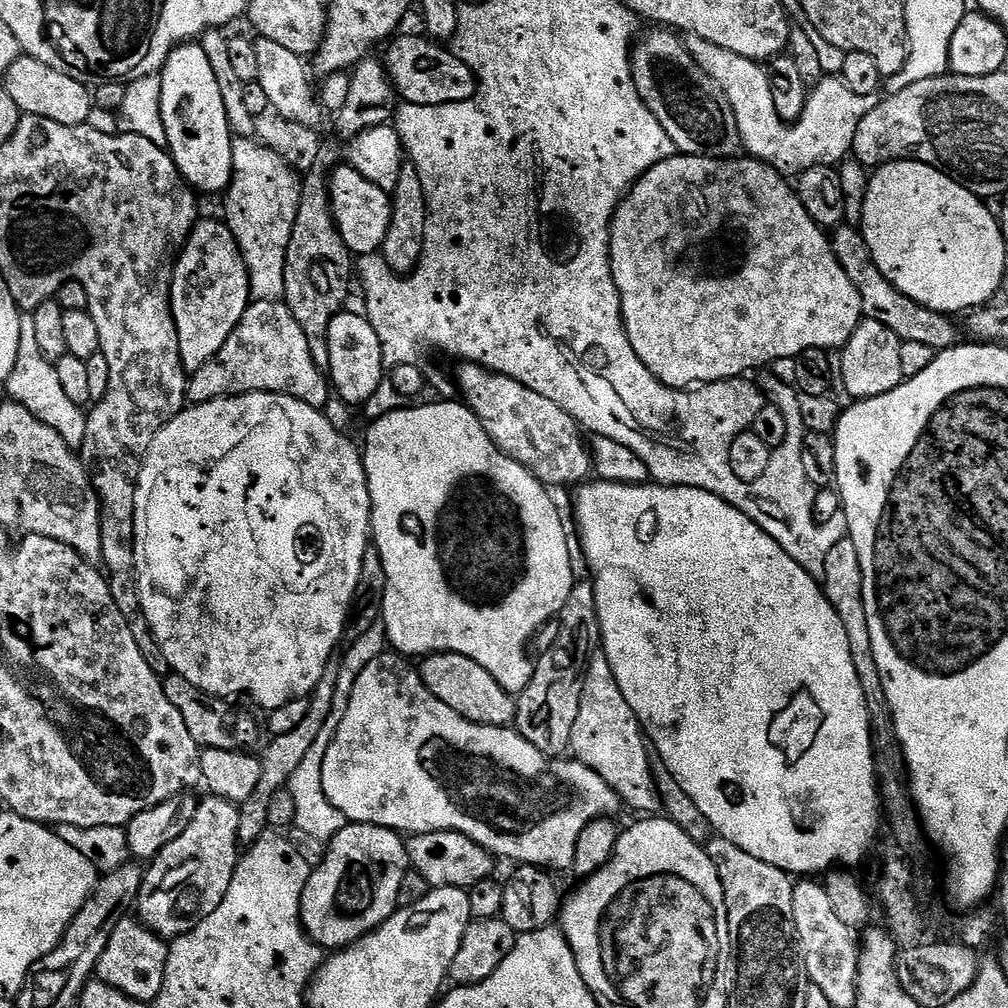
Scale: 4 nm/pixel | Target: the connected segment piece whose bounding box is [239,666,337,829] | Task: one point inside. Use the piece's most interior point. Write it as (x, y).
(280, 760)

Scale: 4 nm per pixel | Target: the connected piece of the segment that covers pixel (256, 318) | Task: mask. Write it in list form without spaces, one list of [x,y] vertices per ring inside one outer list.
[[[253,299],[242,314],[238,326],[224,340],[224,345],[216,351],[211,360],[207,360],[197,372],[191,373],[186,384],[186,396],[192,404],[201,404],[211,400],[220,400],[223,396],[241,396],[247,392],[283,392],[290,398],[298,398],[311,408],[323,409],[330,397],[330,384],[325,373],[316,365],[317,357],[312,351],[306,334],[302,334],[302,326],[294,318],[288,305],[280,300]]]

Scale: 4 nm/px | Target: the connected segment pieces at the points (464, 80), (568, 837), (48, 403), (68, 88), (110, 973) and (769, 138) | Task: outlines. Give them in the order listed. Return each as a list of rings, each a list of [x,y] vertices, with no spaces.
[[[397,35],[387,45],[389,48],[386,73],[395,95],[403,103],[442,106],[454,102],[466,102],[473,96],[476,92],[476,76],[470,70],[470,66],[466,66],[466,62],[460,60],[455,51],[448,49],[447,52],[446,49],[436,45],[439,43],[431,42],[426,38],[419,40],[416,36],[399,36]]]
[[[392,650],[381,652],[374,662],[370,662],[361,672],[356,675],[356,681],[352,683],[352,692],[348,696],[348,705],[342,714],[342,718],[335,725],[336,733],[328,744],[328,749],[322,752],[321,778],[322,790],[325,798],[338,811],[345,816],[348,822],[354,824],[373,824],[389,828],[401,834],[419,834],[421,832],[461,832],[466,838],[473,840],[478,846],[482,846],[493,857],[504,860],[513,860],[513,865],[533,864],[535,868],[553,870],[552,868],[571,869],[574,858],[574,846],[578,842],[578,834],[586,830],[586,826],[595,820],[616,818],[622,809],[622,801],[617,792],[594,770],[590,770],[575,758],[553,758],[542,754],[526,738],[522,738],[515,727],[505,726],[495,728],[489,724],[475,724],[462,714],[450,710],[446,702],[434,698],[430,690],[424,685],[419,671],[411,668],[409,661],[403,655]]]
[[[28,310],[20,313],[18,352],[8,379],[7,395],[15,403],[21,404],[34,418],[38,418],[43,424],[56,430],[68,443],[69,448],[76,450],[84,443],[88,421],[85,409],[79,404],[70,402],[70,398],[66,398],[66,393],[62,391],[62,382],[58,382],[55,363],[38,350],[38,342],[34,339],[34,318]]]
[[[21,54],[14,61],[10,70],[6,70],[6,74],[2,78],[2,87],[6,90],[6,94],[10,94],[10,98],[14,98],[14,102],[25,116],[50,118],[50,122],[58,122],[62,126],[86,124],[87,114],[94,107],[94,100],[88,93],[87,86],[84,85],[87,83],[40,59],[39,55],[25,56]]]
[[[117,919],[111,925],[100,949],[95,975],[103,984],[109,984],[131,1000],[155,1001],[156,995],[162,990],[168,961],[168,944],[141,924],[139,919],[124,919]]]
[[[691,37],[687,45],[699,68],[722,89],[730,102],[743,151],[788,178],[799,177],[816,164],[839,165],[852,151],[854,134],[858,134],[862,118],[870,114],[882,99],[879,91],[860,96],[848,89],[839,77],[826,76],[811,87],[799,118],[785,122],[772,107],[768,72],[759,61],[742,58],[696,37]]]

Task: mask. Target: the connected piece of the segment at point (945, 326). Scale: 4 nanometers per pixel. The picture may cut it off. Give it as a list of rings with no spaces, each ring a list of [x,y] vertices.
[[[837,227],[831,233],[830,243],[832,253],[838,258],[842,270],[846,270],[850,282],[854,282],[862,298],[862,310],[867,319],[882,322],[882,326],[890,326],[890,330],[898,334],[900,341],[907,342],[909,345],[910,343],[925,344],[926,347],[932,348],[931,350],[956,347],[961,336],[959,330],[952,325],[953,317],[932,312],[926,306],[914,302],[909,296],[903,296],[878,270],[878,266],[872,260],[868,244],[864,241],[864,233],[859,227]]]

